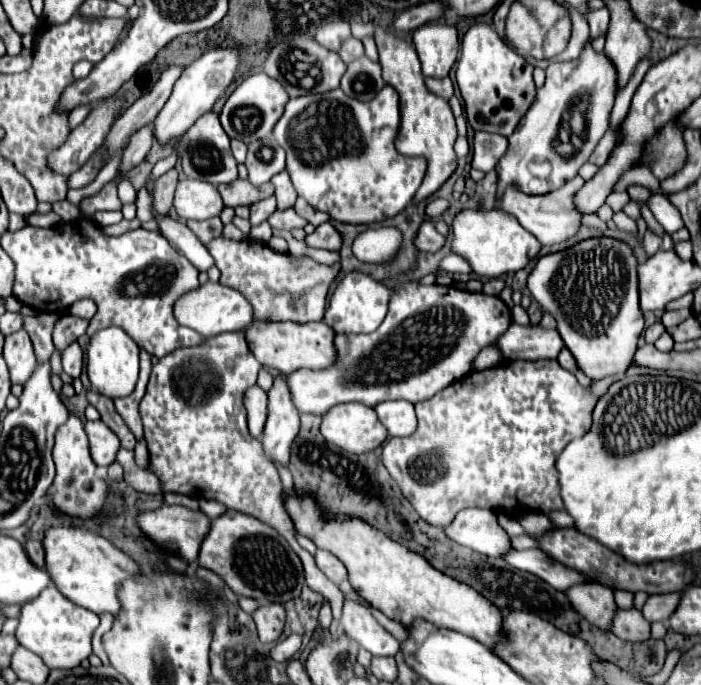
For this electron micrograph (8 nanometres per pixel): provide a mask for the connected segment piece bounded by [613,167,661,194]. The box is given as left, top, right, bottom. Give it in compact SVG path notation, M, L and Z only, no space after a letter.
M635 167L620 177L613 191L625 191L629 185L642 185L654 194L661 193L659 181L652 175L649 167Z

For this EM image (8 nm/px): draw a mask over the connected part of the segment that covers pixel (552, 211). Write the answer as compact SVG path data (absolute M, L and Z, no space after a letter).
M577 175L571 181L567 181L561 189L545 193L545 195L527 195L527 193L521 193L519 189L515 189L515 187L509 187L505 191L501 203L499 203L499 209L515 215L519 219L519 223L539 239L541 245L557 245L557 243L563 243L563 241L571 239L581 227L581 217L583 215L575 207L573 195L583 187L583 183L585 181Z

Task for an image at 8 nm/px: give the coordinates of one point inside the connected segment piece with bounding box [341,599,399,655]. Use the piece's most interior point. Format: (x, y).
(357, 620)

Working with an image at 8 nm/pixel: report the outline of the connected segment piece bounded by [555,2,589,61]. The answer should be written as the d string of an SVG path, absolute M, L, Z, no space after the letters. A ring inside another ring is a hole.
M564 2L563 5L569 12L572 29L567 43L567 49L565 49L563 53L559 53L559 55L555 57L555 61L569 61L569 59L579 57L581 49L583 49L585 43L589 41L589 25L587 25L587 19L585 19L583 15L579 15L577 9L573 9L573 5L566 2Z

